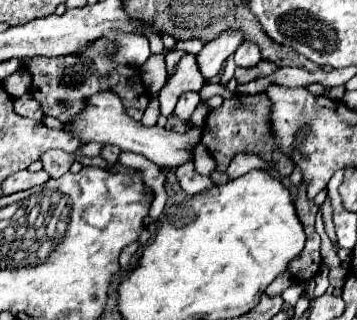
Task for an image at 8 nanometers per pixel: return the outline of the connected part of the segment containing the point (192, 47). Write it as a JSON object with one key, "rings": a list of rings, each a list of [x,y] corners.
{"rings":[[[179,40],[172,49],[198,54],[203,48],[203,46],[204,44],[200,40],[188,40],[188,41]]]}

